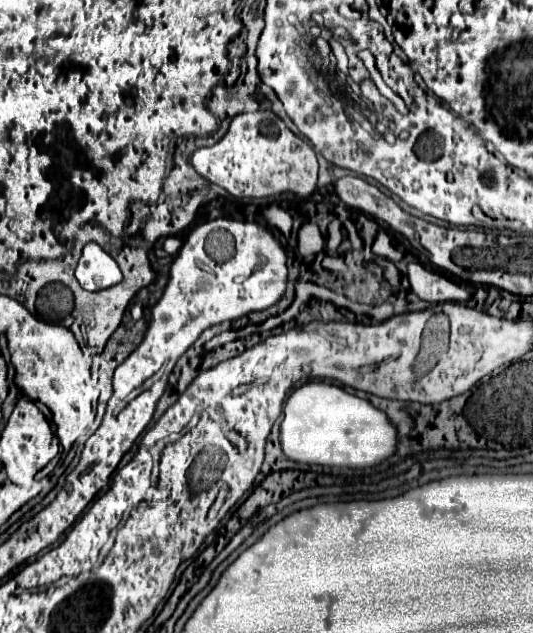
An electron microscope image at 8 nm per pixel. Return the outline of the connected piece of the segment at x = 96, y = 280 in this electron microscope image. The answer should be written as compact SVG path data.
M87 243L83 255L77 263L75 277L85 291L103 291L111 285L117 285L123 275L115 259L105 253L97 243Z

